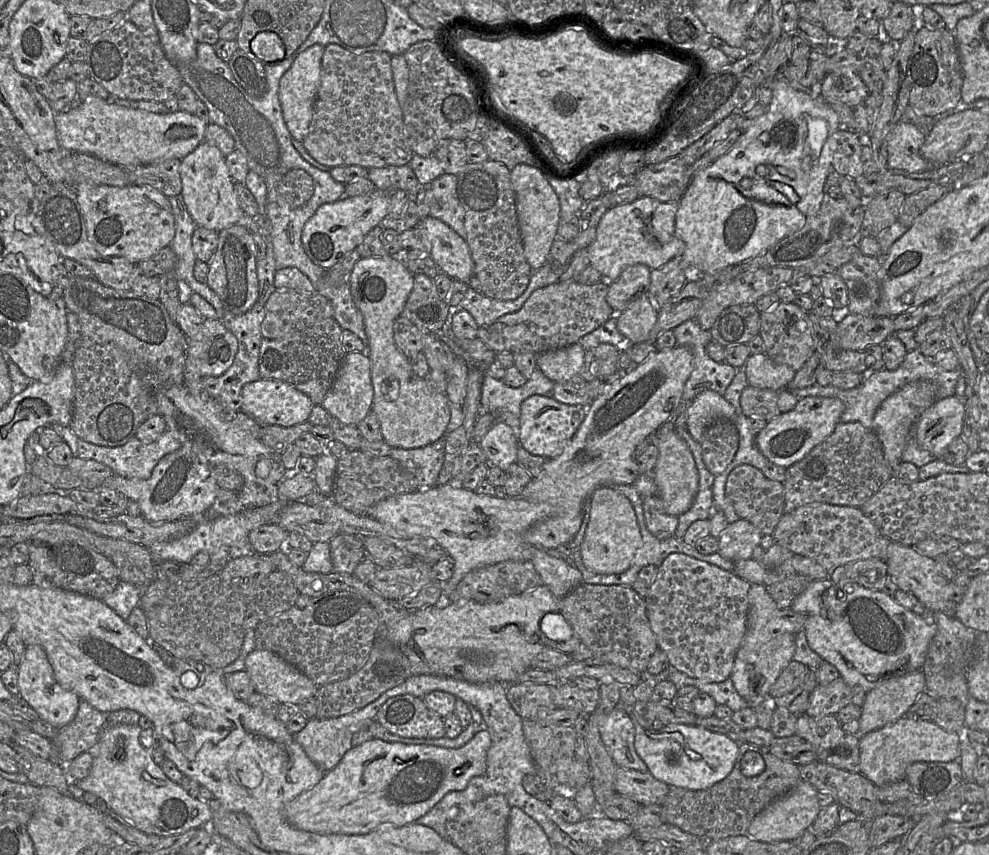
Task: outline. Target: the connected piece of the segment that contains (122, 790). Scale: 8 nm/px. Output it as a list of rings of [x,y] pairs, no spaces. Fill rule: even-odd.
[[[105,721],[105,726],[100,733],[98,742],[96,743],[96,747],[94,748],[94,750],[91,751],[91,753],[93,753],[94,759],[93,759],[93,763],[92,763],[89,775],[85,779],[71,781],[71,783],[78,786],[84,792],[93,793],[94,795],[102,799],[110,810],[112,810],[119,816],[123,817],[125,820],[129,821],[132,825],[134,825],[140,831],[148,833],[148,834],[154,834],[160,837],[168,837],[171,835],[184,833],[190,829],[199,829],[203,827],[205,824],[210,824],[212,814],[211,814],[211,810],[207,802],[199,800],[198,798],[191,797],[184,790],[184,788],[182,788],[178,783],[171,781],[164,774],[161,767],[154,762],[150,754],[150,749],[144,747],[143,744],[141,743],[141,732],[142,732],[142,728],[138,726],[137,724],[136,725],[120,724],[114,727],[106,727],[106,721]],[[122,738],[123,738],[123,748],[122,747],[119,748],[118,741]]]

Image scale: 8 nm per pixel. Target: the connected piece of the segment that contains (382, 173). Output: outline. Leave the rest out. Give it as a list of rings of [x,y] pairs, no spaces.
[[[409,165],[369,168],[368,179],[375,184],[377,189],[383,191],[406,191],[409,194],[409,201],[416,201],[418,192],[424,187],[419,183]]]

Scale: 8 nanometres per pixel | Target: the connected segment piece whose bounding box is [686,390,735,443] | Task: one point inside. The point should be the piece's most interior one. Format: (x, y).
(708, 406)

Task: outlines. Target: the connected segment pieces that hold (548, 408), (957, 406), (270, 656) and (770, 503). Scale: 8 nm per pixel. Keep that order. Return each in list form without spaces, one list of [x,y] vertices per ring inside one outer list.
[[[533,395],[521,405],[517,438],[529,453],[546,459],[560,455],[584,421],[588,407],[568,405],[555,400],[551,395]]]
[[[956,395],[935,401],[915,423],[917,442],[941,459],[947,447],[961,436],[964,416],[965,406]]]
[[[255,649],[248,654],[245,669],[255,691],[272,698],[279,704],[298,706],[307,699],[315,698],[318,686],[294,665],[268,650]]]
[[[742,464],[730,472],[726,481],[725,493],[741,519],[752,523],[762,535],[773,534],[780,518],[784,514],[784,483],[766,478],[754,466]]]

